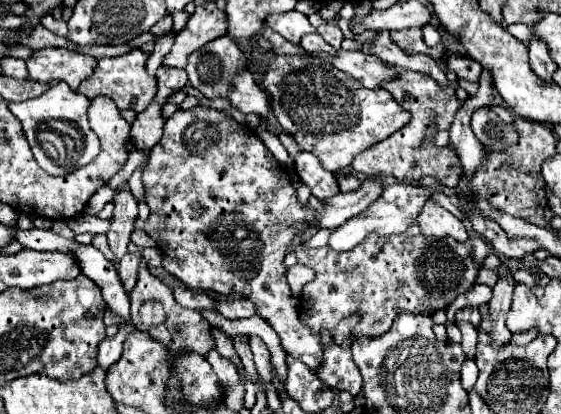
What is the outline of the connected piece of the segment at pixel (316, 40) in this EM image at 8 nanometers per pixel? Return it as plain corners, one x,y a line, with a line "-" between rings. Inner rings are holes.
309,33
301,37
301,47
307,51
331,51
327,43
323,43
323,37
319,33

